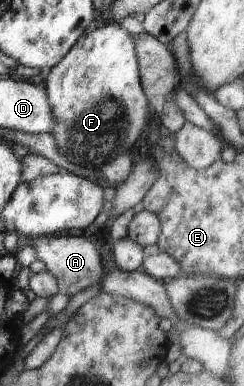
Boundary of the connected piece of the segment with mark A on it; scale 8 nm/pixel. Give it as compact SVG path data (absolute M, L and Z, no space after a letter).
M63 235L63 237L41 236L32 244L36 251L37 259L43 261L45 271L51 272L59 282L59 291L66 296L73 297L75 293L100 283L103 276L101 255L97 247L87 239L79 235Z

